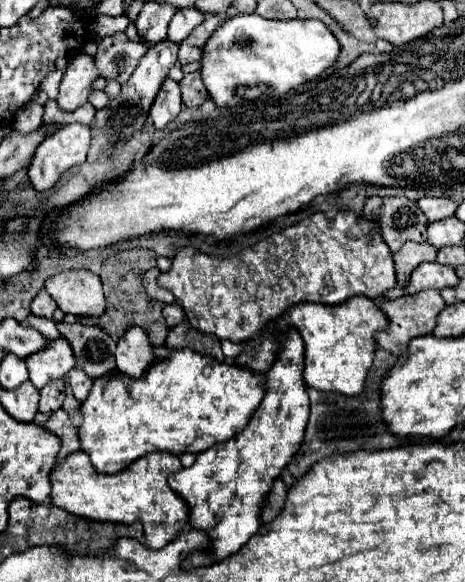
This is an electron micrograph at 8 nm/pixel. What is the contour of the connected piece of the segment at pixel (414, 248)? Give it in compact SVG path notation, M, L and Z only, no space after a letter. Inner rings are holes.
M404 243L400 251L394 253L394 265L396 265L396 279L398 285L394 289L390 289L384 297L386 299L398 299L408 295L406 287L410 283L410 275L412 271L424 263L424 261L436 261L436 247L432 247L430 243Z

